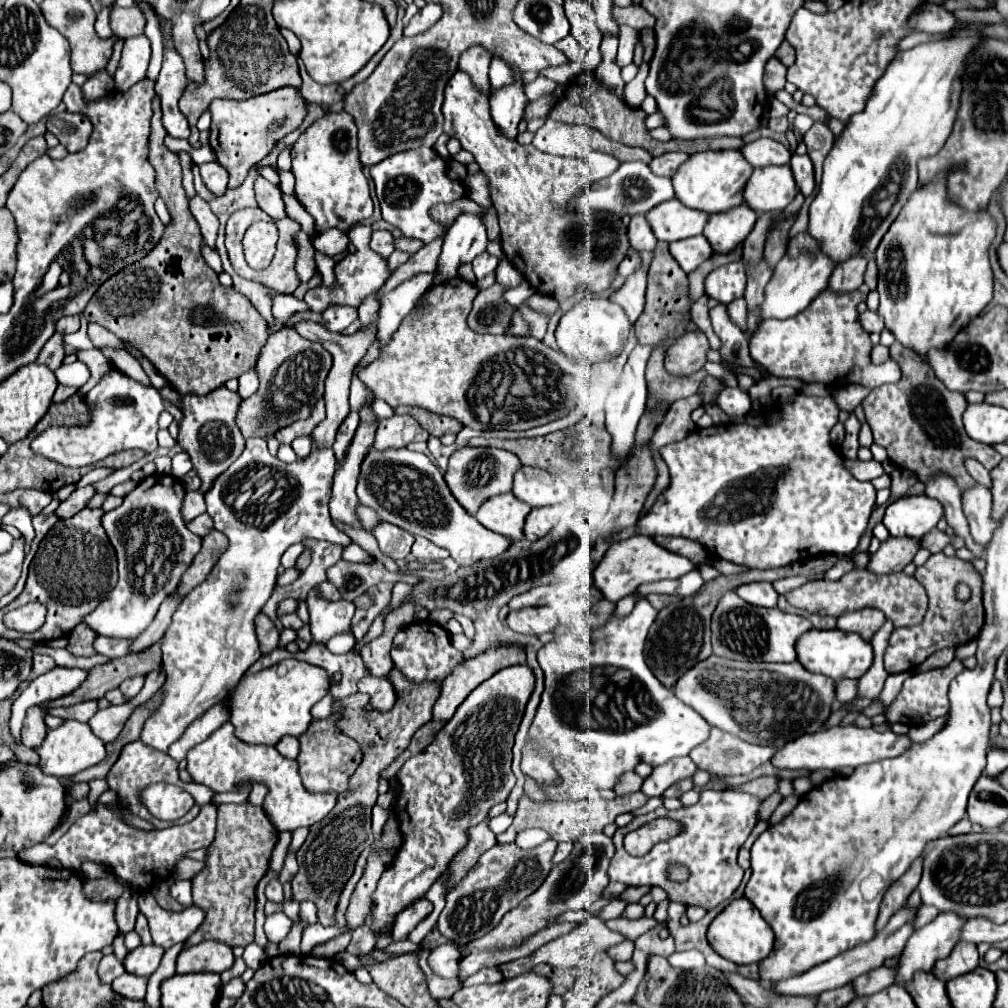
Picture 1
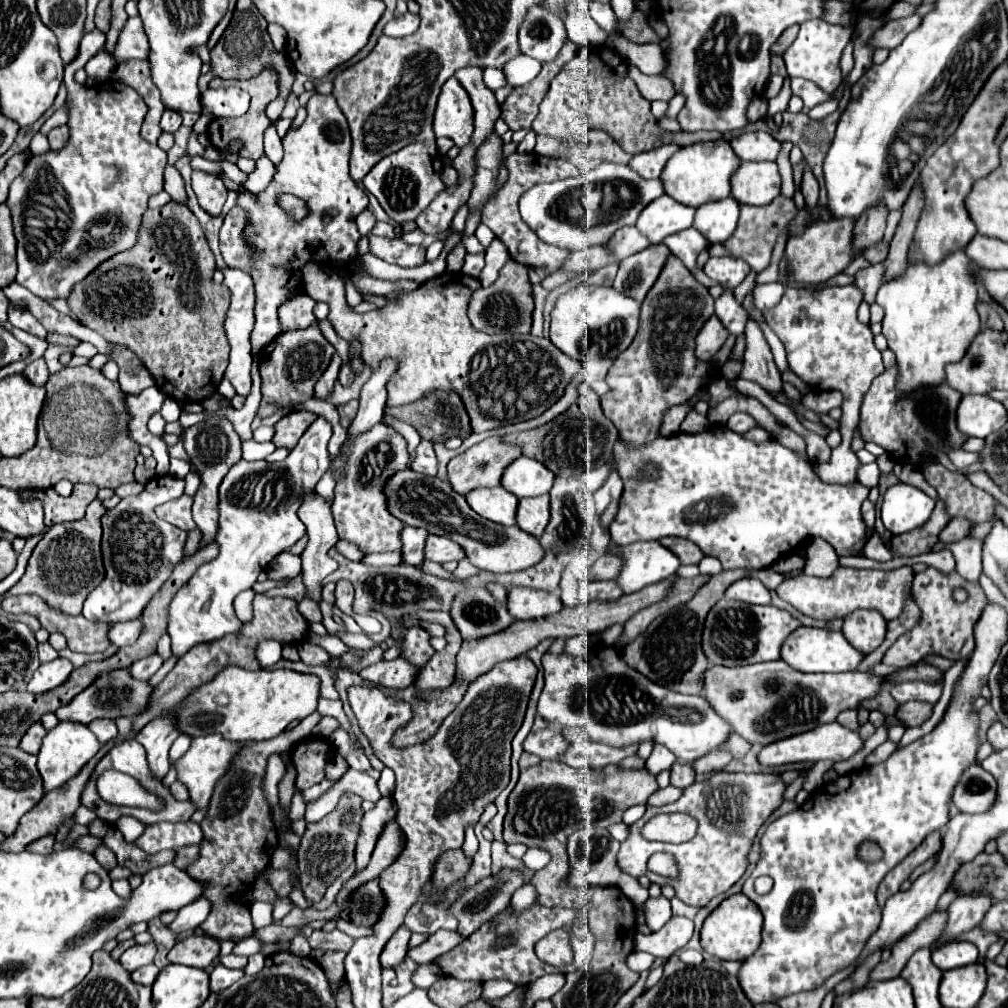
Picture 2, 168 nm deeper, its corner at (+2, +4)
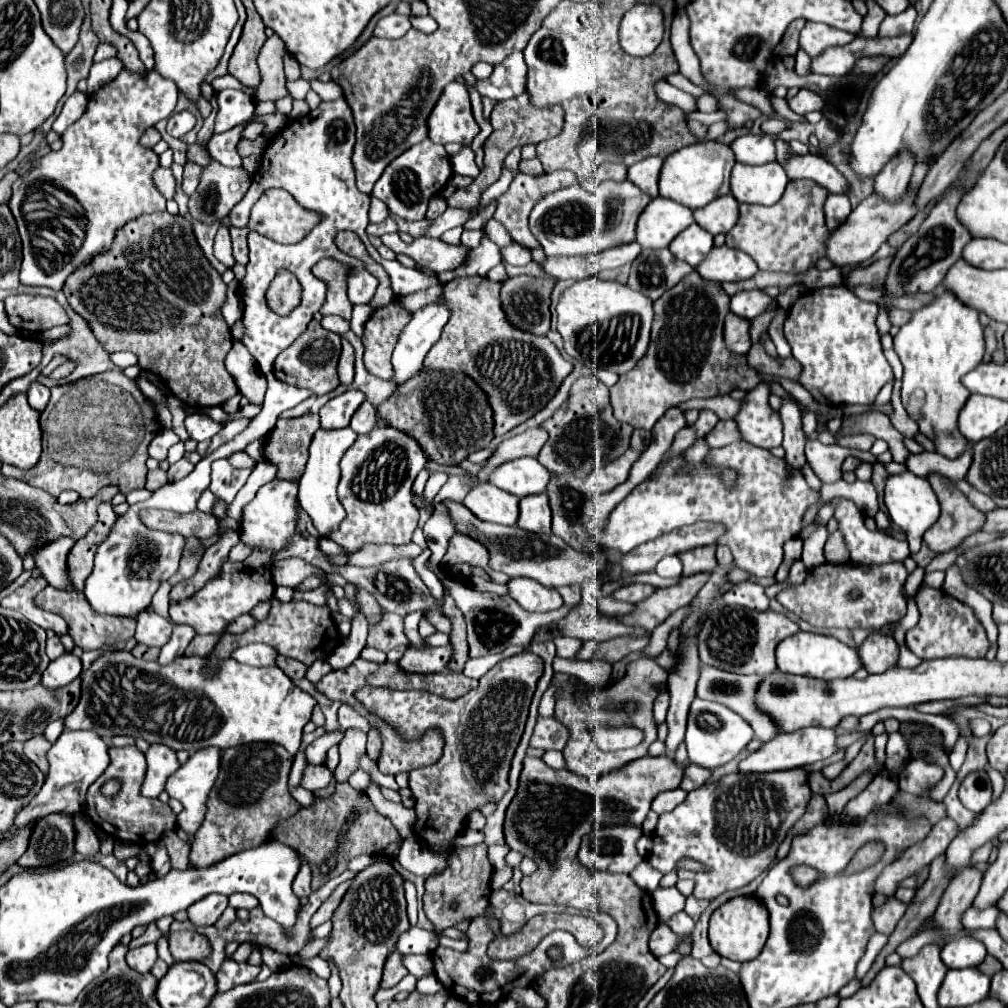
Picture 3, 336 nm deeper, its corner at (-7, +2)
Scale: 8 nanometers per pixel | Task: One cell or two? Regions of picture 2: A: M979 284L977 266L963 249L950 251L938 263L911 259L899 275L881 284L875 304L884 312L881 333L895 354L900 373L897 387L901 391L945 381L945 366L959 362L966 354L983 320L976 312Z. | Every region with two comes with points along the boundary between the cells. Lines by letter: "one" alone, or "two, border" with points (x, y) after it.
A: one

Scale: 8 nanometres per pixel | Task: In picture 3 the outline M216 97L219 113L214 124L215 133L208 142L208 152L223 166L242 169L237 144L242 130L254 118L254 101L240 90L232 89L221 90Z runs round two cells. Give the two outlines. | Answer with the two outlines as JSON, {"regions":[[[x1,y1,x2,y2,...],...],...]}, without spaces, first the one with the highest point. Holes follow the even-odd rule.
{"regions":[[[226,89,216,94,219,113,214,124,215,133,231,131,239,125,248,125,254,118,254,101,240,90]],[[239,125,231,131,213,133,208,142,208,152,212,159,218,160,223,166,242,169,242,156,237,152,237,144,245,128,246,125]]]}

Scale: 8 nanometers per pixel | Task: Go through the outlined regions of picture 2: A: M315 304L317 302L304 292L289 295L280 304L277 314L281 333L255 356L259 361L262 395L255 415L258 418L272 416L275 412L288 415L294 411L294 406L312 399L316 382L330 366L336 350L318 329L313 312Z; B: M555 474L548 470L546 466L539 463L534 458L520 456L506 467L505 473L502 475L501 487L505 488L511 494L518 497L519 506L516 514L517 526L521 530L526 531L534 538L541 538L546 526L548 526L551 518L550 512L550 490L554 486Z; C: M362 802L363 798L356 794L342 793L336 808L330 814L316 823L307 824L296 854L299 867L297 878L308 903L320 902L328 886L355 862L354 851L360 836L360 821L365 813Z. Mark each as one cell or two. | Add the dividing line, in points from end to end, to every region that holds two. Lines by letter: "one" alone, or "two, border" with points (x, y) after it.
A: two, border (316, 323), (312, 322), (304, 329), (294, 329), (281, 333)
B: two, border (548, 495), (521, 497), (519, 499)
C: one

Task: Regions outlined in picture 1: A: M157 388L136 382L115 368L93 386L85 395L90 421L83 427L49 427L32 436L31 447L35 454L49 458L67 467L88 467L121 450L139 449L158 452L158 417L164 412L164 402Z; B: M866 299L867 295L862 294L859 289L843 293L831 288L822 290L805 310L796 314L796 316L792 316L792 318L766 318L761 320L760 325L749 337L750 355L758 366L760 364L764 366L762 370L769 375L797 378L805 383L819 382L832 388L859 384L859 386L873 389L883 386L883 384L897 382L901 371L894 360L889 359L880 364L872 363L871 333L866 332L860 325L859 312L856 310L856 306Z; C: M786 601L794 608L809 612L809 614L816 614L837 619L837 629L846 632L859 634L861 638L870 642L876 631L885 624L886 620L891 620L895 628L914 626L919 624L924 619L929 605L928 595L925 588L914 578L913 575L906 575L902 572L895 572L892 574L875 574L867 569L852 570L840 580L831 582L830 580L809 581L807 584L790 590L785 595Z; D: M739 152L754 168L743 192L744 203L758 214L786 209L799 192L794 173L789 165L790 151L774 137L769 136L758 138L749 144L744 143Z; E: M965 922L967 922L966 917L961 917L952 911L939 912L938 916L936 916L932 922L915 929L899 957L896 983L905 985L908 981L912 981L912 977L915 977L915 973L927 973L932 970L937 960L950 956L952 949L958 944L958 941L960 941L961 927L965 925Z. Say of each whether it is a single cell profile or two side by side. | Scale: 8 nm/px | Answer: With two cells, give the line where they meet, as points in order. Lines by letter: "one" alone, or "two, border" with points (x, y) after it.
A: one
B: one
C: two, border (836, 618), (843, 613), (863, 607), (879, 609), (887, 618)
D: two, border (788, 165), (770, 164), (754, 168)
E: one

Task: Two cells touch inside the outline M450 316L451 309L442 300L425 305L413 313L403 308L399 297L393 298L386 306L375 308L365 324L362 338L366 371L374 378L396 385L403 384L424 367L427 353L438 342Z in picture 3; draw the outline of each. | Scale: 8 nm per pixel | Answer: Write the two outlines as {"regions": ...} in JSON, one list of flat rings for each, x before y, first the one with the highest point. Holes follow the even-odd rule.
{"regions":[[[401,298,381,308,375,308,365,324,362,343,365,369,374,378,392,380,392,352,404,325,411,321,412,313,403,308]],[[442,300,428,304,428,306,425,305,412,313,411,321,408,321,402,328,399,339,397,339,392,352,394,375,393,379,390,381,393,384,403,384,403,381,409,380,409,378,415,376,415,373,417,373,420,368,424,367,427,353,429,353,431,347,438,342,450,316,451,309,448,308]]]}

